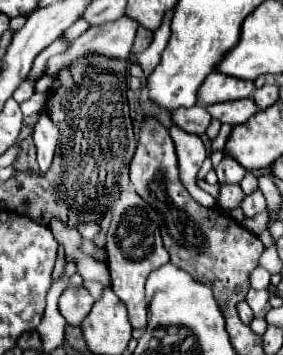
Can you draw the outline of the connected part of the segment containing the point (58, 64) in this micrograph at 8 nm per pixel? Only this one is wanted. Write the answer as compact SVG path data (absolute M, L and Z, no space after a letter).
M122 17L120 21L112 21L102 27L90 27L76 41L72 41L72 45L64 53L48 59L46 75L56 77L56 73L60 73L62 69L70 69L80 57L90 55L128 59L136 29L136 21L128 21L128 17Z

